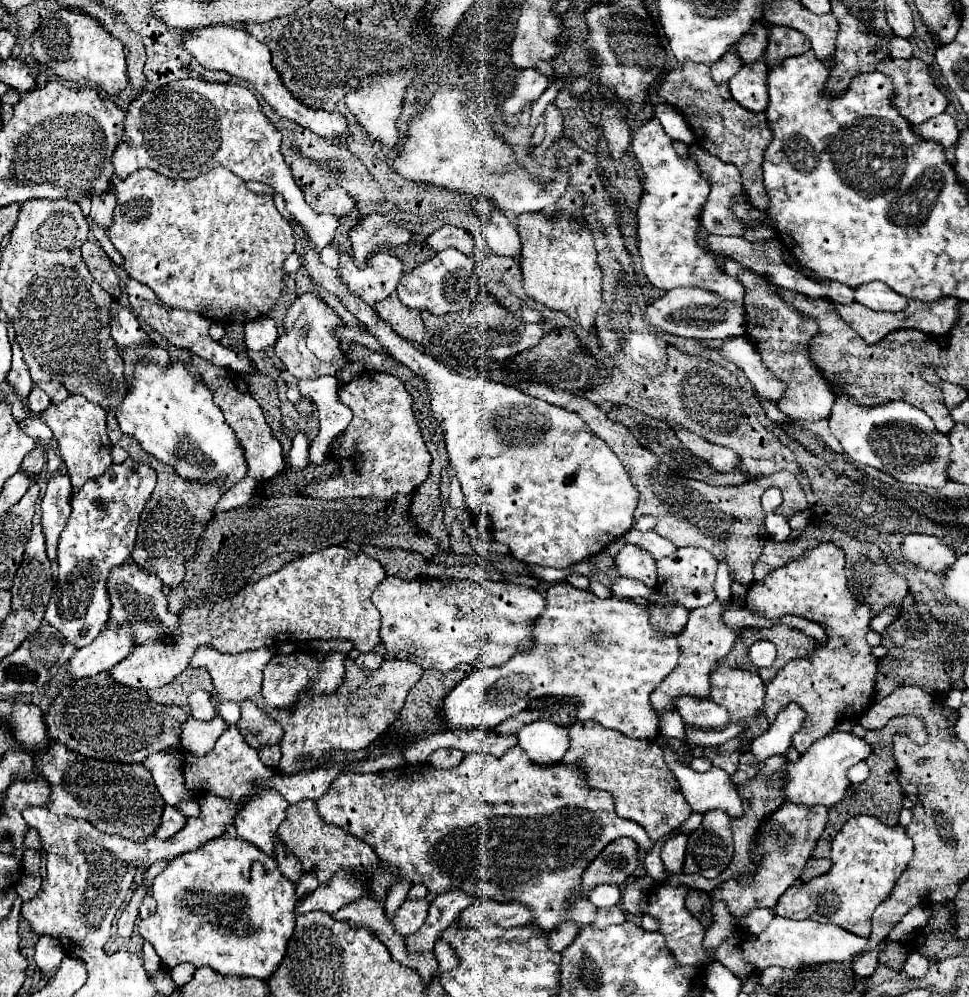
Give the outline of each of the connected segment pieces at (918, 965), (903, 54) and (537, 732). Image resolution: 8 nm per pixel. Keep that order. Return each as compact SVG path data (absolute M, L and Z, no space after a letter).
M910 952L906 964L904 964L904 972L910 978L922 978L928 972L928 960L926 956L922 956L920 952Z
M892 36L890 40L890 56L892 58L910 58L912 46L908 40L902 40L900 36Z
M538 720L526 724L518 730L520 746L528 752L528 756L538 764L554 764L560 762L564 752L570 748L570 736L566 726L558 726L550 720Z

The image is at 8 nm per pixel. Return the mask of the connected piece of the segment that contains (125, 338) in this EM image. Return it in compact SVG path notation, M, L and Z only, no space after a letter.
M114 302L110 308L110 328L112 328L112 338L116 340L118 348L120 346L128 348L132 344L150 342L150 336L142 330L132 310L118 302Z

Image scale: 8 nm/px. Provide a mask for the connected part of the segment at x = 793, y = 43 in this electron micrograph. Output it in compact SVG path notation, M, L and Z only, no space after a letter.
M774 26L768 38L768 50L764 54L764 60L768 64L778 64L788 56L798 56L808 50L810 50L810 40L802 32L784 26Z

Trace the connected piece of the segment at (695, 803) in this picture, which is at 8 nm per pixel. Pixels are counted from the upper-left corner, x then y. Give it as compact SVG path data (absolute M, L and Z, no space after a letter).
M662 746L666 762L680 784L680 790L694 812L708 812L720 808L730 814L730 818L742 816L742 804L736 788L730 784L730 776L720 768L710 768L708 772L696 772L682 764L678 754L670 746Z

